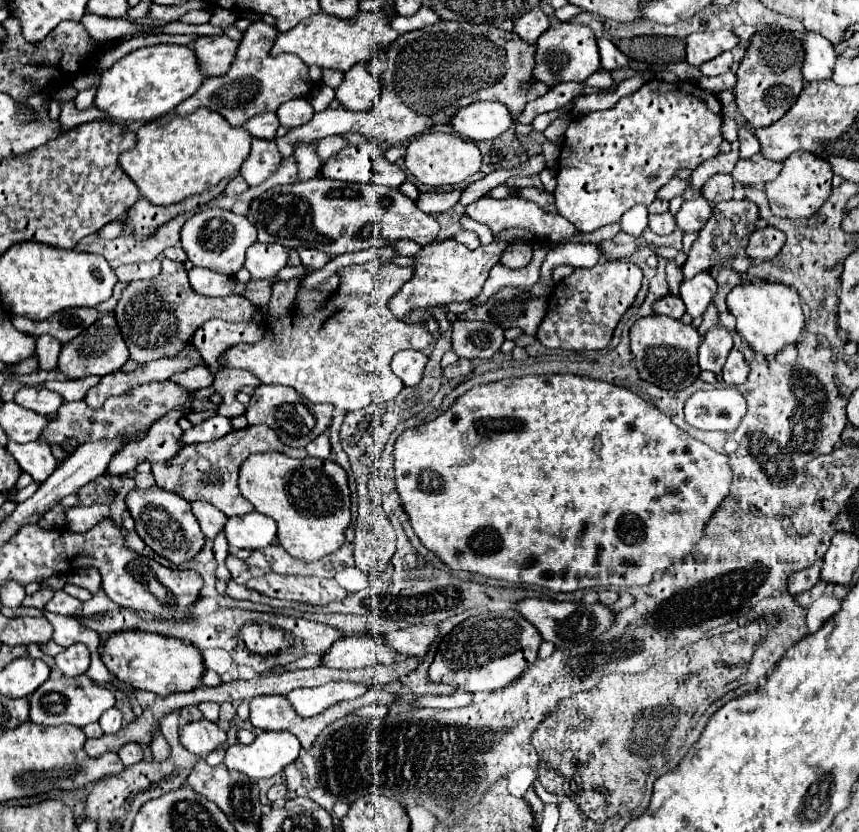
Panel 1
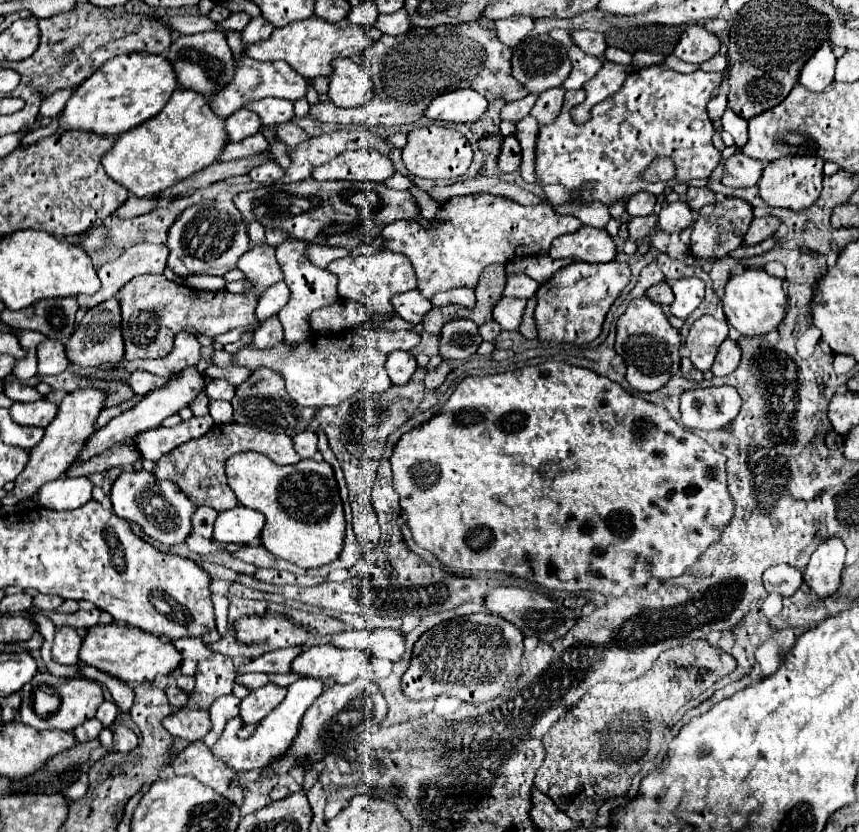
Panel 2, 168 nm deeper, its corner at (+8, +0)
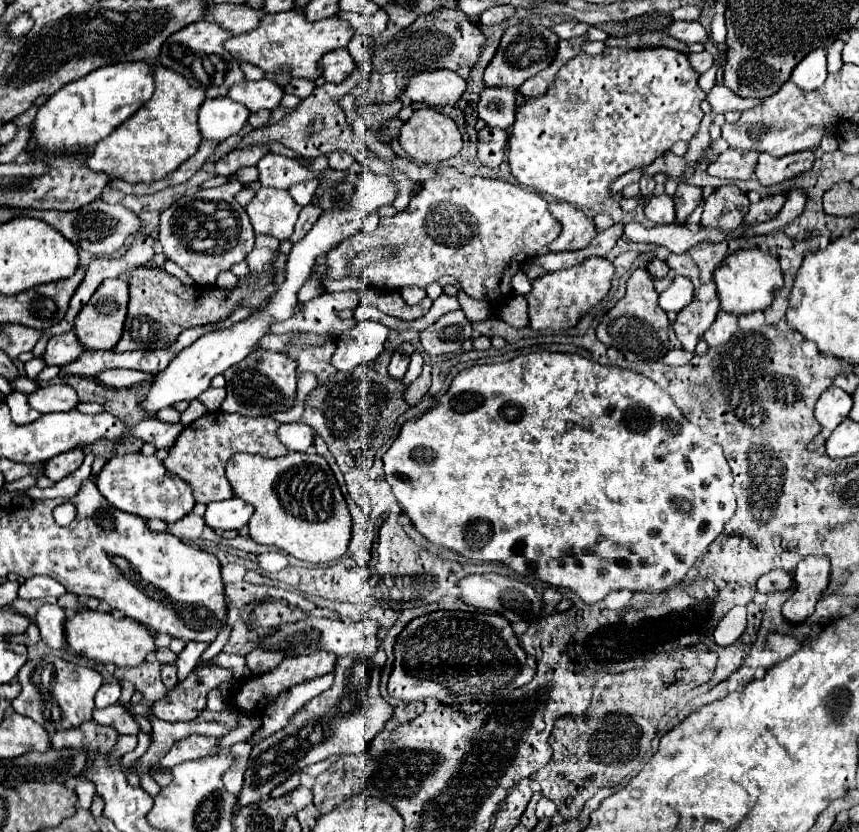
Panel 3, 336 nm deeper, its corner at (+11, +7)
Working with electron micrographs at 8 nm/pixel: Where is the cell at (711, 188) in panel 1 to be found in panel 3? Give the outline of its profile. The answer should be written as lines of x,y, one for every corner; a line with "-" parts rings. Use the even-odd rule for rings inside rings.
681,182
677,192
675,192
675,210
677,210
677,220
685,222
685,218
703,202
703,190
699,186

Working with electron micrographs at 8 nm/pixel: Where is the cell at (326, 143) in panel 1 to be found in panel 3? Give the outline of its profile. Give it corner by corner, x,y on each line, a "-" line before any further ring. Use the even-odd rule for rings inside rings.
259,110
259,112
255,112
255,114
249,116
249,124
253,128
263,128
269,122
269,118
271,118
271,112
269,110

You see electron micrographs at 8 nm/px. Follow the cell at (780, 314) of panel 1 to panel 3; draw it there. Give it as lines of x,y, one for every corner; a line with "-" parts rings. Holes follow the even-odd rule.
757,248
739,250
731,254
729,258
725,258
721,268
713,274
713,280
717,284
717,296
721,302
721,310
731,312
735,316
751,314
757,310
767,310
771,306
771,300
775,298
775,290
783,286
783,276
781,276
777,258

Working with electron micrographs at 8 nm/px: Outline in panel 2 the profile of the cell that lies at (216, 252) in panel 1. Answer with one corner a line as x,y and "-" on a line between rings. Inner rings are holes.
202,201
188,207
172,223
166,245
170,249
168,267
176,275
226,275
250,249
250,239
244,217
232,201

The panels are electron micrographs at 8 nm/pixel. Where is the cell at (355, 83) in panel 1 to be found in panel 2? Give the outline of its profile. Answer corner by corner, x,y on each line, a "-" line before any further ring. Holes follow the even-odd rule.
334,59
328,97
338,107
358,107
373,97
374,84
370,74
352,59

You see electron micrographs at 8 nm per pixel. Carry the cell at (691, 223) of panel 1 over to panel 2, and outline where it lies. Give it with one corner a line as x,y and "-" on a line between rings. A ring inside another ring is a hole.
686,201
664,205
658,213
658,227
666,233
680,233
692,225
692,211

